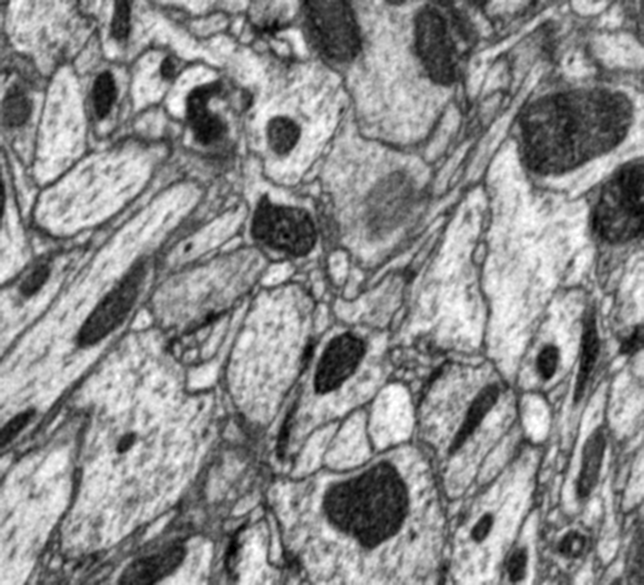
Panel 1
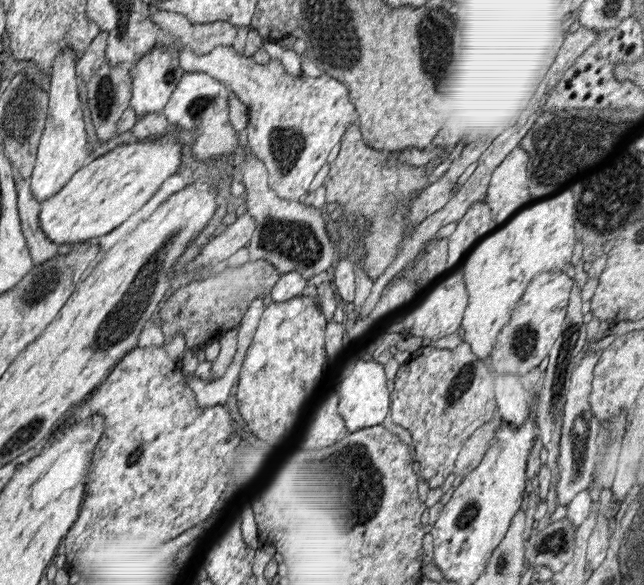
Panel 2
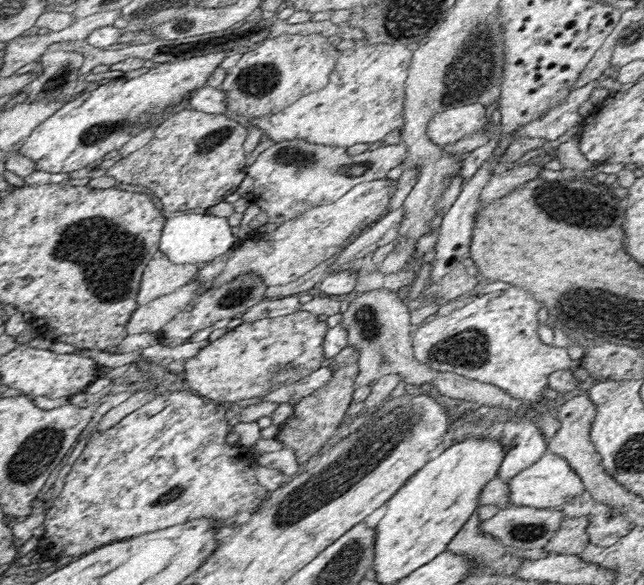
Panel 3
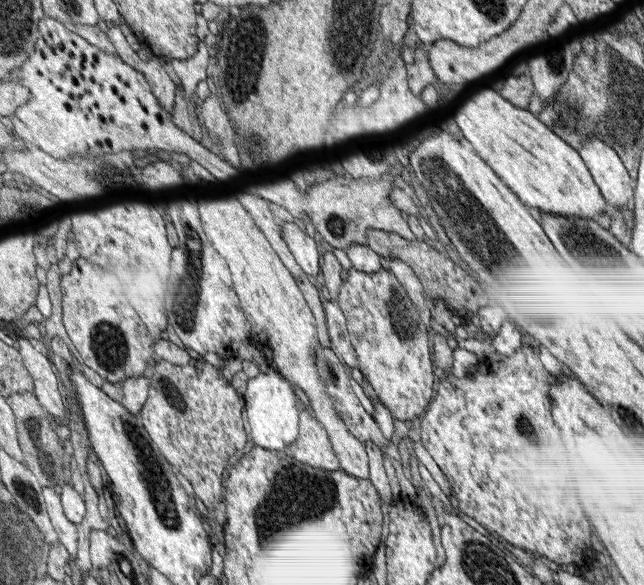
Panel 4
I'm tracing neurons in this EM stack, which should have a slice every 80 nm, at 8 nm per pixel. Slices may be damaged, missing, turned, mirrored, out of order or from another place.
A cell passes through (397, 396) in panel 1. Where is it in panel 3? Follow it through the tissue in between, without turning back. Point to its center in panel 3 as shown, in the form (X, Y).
(196, 240)

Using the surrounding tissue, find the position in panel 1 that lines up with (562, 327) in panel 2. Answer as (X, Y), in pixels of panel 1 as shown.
(579, 344)

